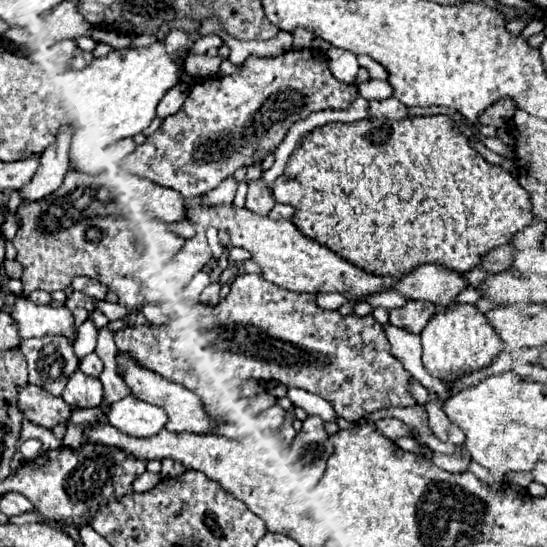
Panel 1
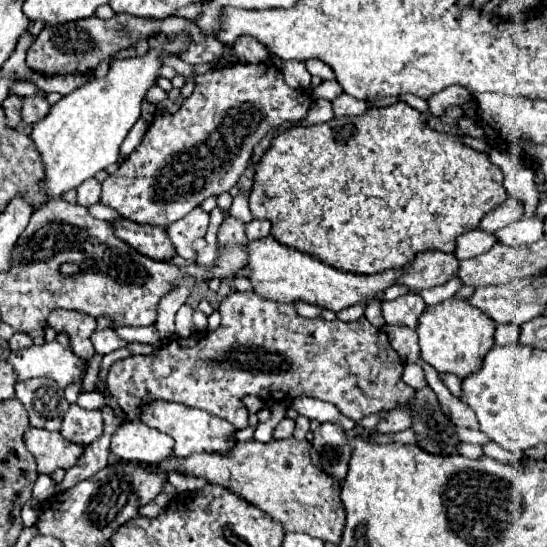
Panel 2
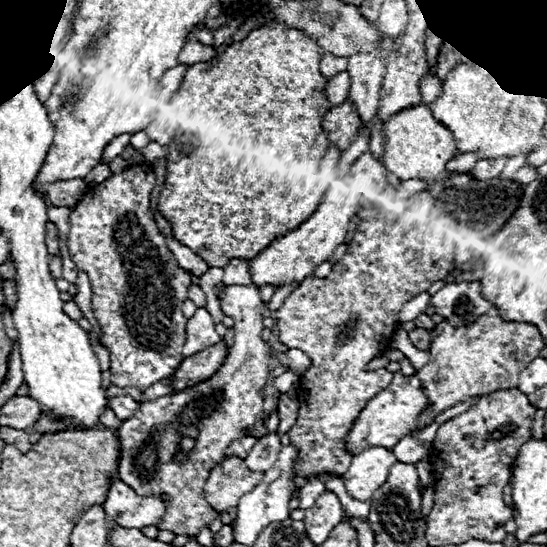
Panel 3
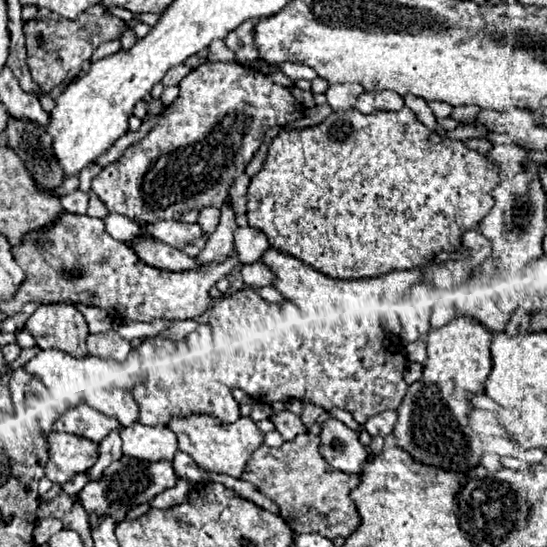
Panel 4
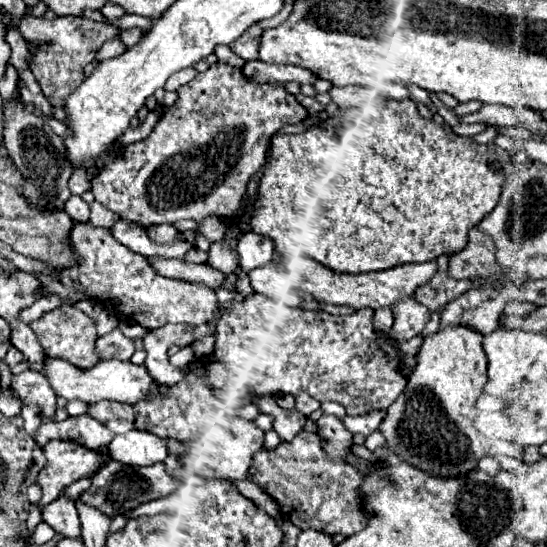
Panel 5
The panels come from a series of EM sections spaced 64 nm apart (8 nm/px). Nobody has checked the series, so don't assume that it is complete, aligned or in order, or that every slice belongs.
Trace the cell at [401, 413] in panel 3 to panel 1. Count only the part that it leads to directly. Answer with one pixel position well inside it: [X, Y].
[185, 414]

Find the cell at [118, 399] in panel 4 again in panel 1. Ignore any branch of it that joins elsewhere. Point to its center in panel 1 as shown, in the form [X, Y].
[92, 365]

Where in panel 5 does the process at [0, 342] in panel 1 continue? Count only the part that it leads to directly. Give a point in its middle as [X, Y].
[9, 403]

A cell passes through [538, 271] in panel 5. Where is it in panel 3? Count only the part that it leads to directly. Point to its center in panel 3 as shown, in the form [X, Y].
[393, 19]

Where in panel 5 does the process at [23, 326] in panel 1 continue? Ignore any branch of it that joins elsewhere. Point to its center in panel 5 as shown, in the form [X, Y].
[115, 380]

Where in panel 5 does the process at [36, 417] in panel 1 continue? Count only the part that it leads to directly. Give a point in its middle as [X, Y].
[68, 463]

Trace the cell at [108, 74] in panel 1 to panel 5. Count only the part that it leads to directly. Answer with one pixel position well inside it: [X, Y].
[99, 112]

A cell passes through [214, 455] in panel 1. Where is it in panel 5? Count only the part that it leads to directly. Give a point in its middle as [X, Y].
[315, 493]

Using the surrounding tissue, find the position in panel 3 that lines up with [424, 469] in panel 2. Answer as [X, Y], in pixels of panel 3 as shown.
[511, 230]

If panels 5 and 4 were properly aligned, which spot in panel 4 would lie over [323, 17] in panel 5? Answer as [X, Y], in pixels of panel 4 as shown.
[318, 14]

